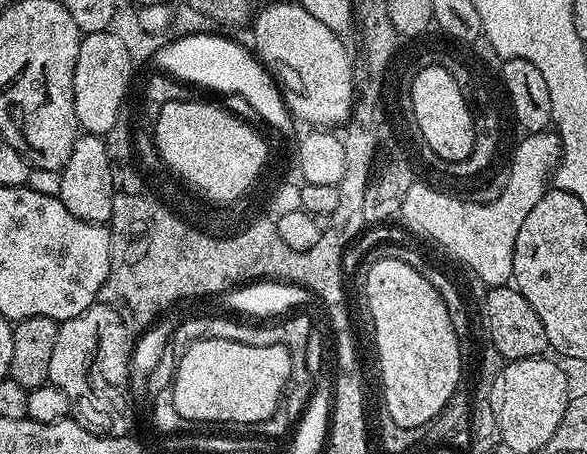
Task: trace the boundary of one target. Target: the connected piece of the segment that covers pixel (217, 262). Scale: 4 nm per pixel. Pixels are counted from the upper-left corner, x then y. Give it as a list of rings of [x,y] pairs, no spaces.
[[[120,197],[115,201],[114,264],[111,278],[106,278],[103,284],[105,299],[111,299],[111,293],[113,297],[121,293],[125,297],[121,315],[139,331],[139,325],[150,328],[149,317],[158,318],[172,308],[174,301],[186,297],[222,295],[248,282],[267,278],[281,278],[283,283],[301,288],[305,288],[303,279],[337,279],[337,263],[342,263],[346,251],[341,249],[341,241],[349,239],[339,233],[339,219],[328,216],[325,223],[335,223],[333,229],[324,224],[317,243],[313,243],[317,249],[305,251],[301,257],[277,235],[274,220],[266,220],[251,223],[255,227],[251,227],[251,233],[232,234],[226,242],[210,241],[184,228],[153,200]]]

